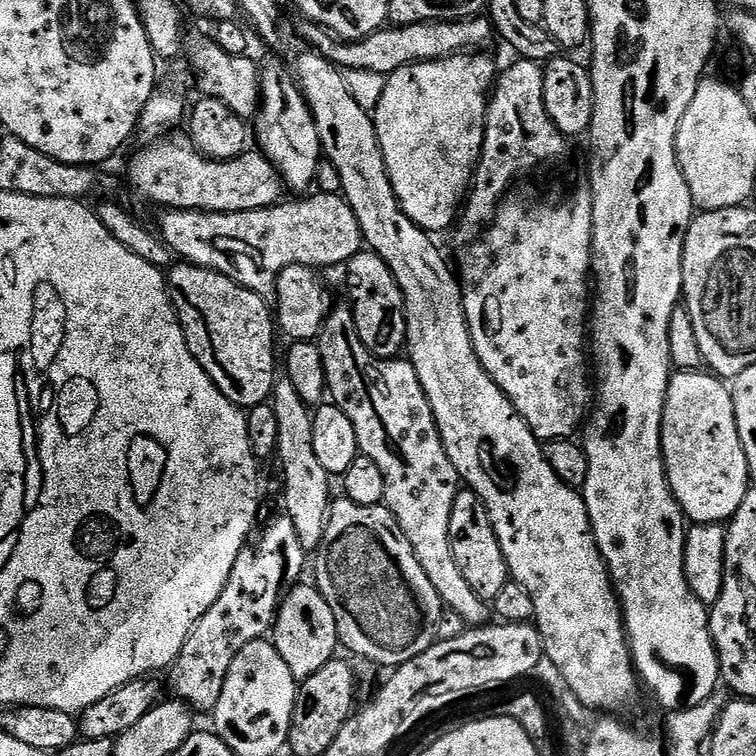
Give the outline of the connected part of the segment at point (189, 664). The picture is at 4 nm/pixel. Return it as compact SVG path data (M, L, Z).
M287 514L270 521L268 529L258 536L238 554L218 602L202 614L167 673L166 684L170 692L172 688L171 695L197 713L216 711L226 674L230 674L230 662L238 658L242 646L250 646L250 642L263 640L271 633L284 595L301 583L306 553Z

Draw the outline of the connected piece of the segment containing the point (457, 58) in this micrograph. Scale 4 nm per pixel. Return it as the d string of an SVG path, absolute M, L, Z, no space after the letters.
M465 50L440 60L412 63L388 74L386 90L382 90L382 98L374 113L378 142L400 209L429 234L453 227L480 160L484 119L488 117L490 93L498 79L498 67L484 55L488 54L480 50Z

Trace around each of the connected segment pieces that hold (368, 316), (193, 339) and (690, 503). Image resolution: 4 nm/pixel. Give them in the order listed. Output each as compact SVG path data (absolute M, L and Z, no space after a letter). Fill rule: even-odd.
M361 250L358 254L354 254L354 258L348 260L346 271L348 271L349 296L347 299L354 314L358 338L362 338L364 345L379 360L399 357L408 339L408 331L402 290L398 282L394 282L390 266L386 266L386 262L382 262L382 258L378 258L376 252Z
M176 262L166 276L168 297L180 319L190 354L206 370L206 374L226 394L231 404L242 409L250 409L265 403L273 395L278 373L276 373L276 336L278 328L274 323L274 312L265 297L254 294L249 288L243 288L229 276L223 276L209 268L200 268L197 264Z
M680 370L673 375L664 403L660 449L670 490L689 521L692 524L724 524L731 520L746 498L750 477L746 450L742 450L742 438L738 434L732 389L721 377L704 370Z

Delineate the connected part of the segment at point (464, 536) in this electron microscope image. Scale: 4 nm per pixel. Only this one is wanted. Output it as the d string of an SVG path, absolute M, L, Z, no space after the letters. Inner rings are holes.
M461 490L456 494L454 510L450 514L450 542L458 570L462 570L462 578L470 582L474 594L489 602L493 600L510 577L494 526L488 517L488 508L471 490Z

